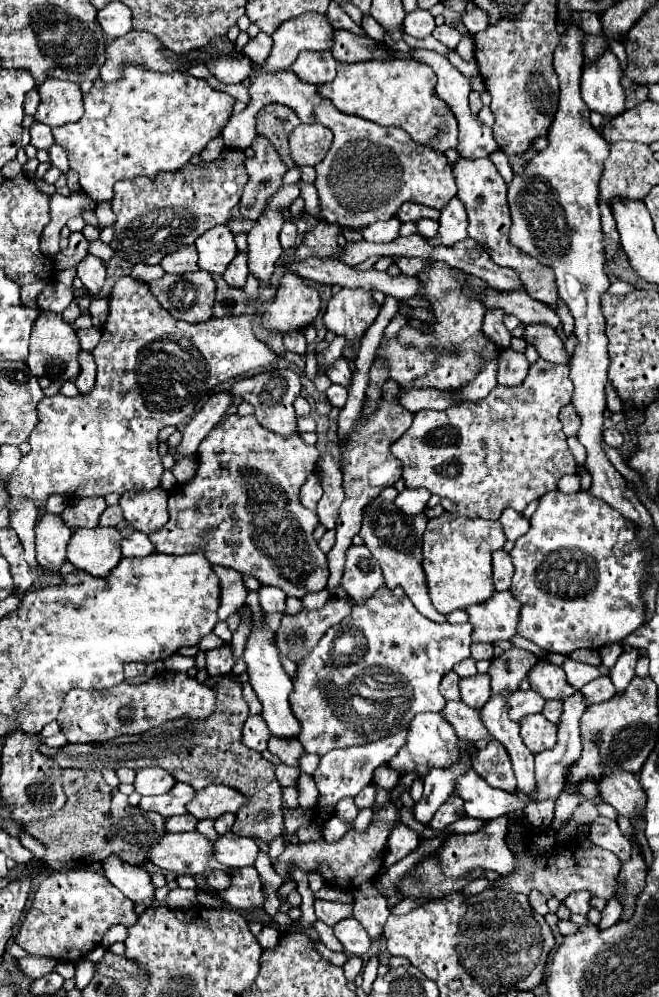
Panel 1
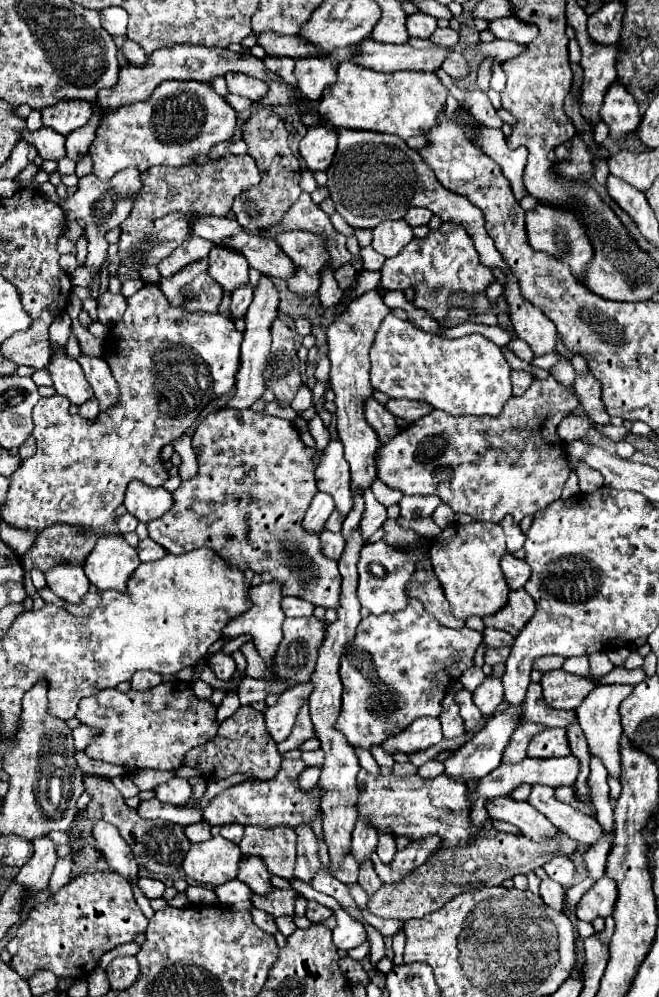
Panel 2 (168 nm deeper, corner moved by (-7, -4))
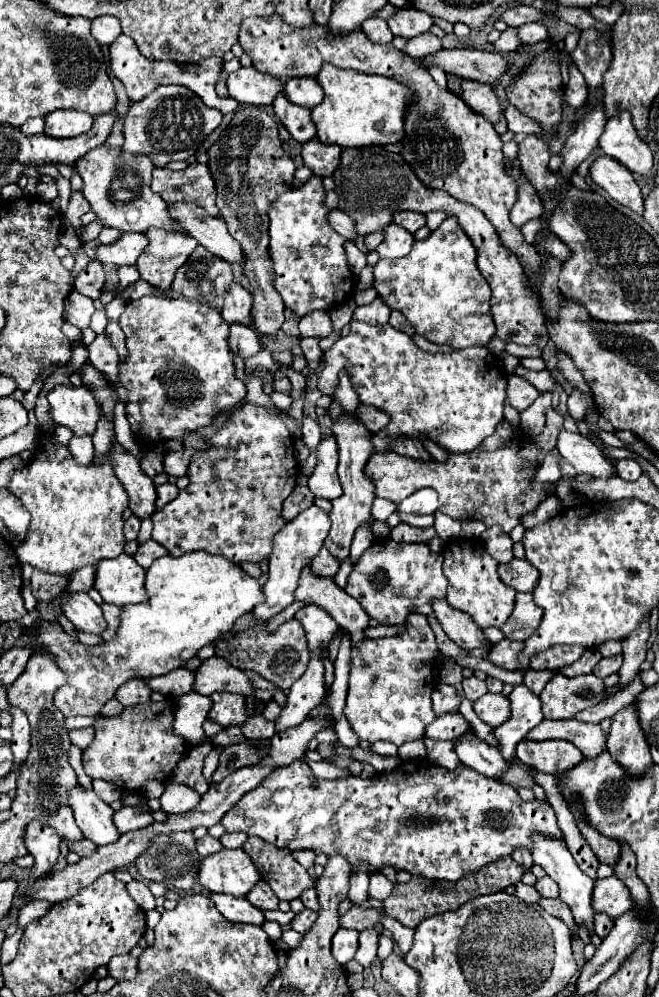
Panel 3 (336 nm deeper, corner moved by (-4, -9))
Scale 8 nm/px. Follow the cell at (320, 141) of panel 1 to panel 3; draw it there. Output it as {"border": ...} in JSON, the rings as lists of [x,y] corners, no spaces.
{"border":[[[313,138],[303,144],[301,156],[305,160],[305,166],[309,166],[317,176],[325,178],[325,176],[331,176],[335,172],[335,168],[339,166],[341,152],[343,152],[343,148],[337,148],[331,144],[321,144],[317,138]]]}

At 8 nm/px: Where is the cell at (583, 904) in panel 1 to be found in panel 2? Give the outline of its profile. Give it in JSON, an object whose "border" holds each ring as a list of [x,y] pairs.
{"border":[[[610,877],[598,879],[592,889],[588,889],[576,907],[576,917],[582,921],[592,923],[596,917],[608,917],[612,915],[614,903],[616,903],[616,883]]]}

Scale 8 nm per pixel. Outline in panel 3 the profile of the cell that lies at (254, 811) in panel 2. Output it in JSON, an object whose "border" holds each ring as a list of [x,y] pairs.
{"border":[[[295,760],[289,766],[277,768],[253,792],[247,792],[247,796],[243,796],[233,806],[233,810],[229,810],[223,816],[221,824],[227,828],[227,832],[247,832],[249,836],[259,836],[259,838],[275,844],[277,848],[287,848],[291,852],[295,852],[295,850],[313,850],[315,854],[325,854],[325,856],[341,854],[341,856],[347,858],[347,862],[351,864],[351,868],[357,868],[357,864],[369,864],[369,872],[371,874],[381,872],[385,866],[393,866],[395,870],[405,870],[411,876],[421,876],[421,878],[429,878],[429,880],[449,880],[449,882],[457,882],[465,874],[479,872],[487,864],[491,864],[491,862],[495,862],[499,858],[511,856],[513,850],[519,850],[519,848],[533,850],[533,832],[541,832],[543,836],[557,836],[559,840],[563,840],[563,832],[561,832],[561,828],[557,824],[557,818],[555,818],[555,812],[553,812],[553,808],[551,808],[551,804],[547,800],[525,802],[525,800],[519,798],[519,794],[517,794],[515,788],[509,788],[509,784],[501,784],[499,780],[481,776],[479,772],[473,772],[471,768],[465,768],[463,764],[459,764],[455,770],[447,770],[443,766],[437,766],[437,764],[429,764],[427,762],[427,768],[425,768],[425,762],[421,762],[421,760],[411,760],[411,762],[409,760],[403,760],[391,772],[381,772],[381,774],[375,774],[371,778],[351,776],[347,780],[319,780],[319,778],[313,776],[313,772],[311,772],[311,768],[309,768],[309,764],[305,760]]]}

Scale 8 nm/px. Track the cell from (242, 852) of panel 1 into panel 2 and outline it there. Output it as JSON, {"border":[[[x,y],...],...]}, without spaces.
{"border":[[[248,855],[240,859],[240,873],[238,879],[244,881],[254,893],[268,893],[270,891],[270,875],[264,867],[264,861],[256,859],[256,855]]]}

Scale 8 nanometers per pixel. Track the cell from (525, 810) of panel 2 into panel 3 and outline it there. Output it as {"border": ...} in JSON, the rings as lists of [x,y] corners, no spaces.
{"border":[[[535,834],[533,836],[535,840],[535,848],[533,848],[533,862],[543,866],[543,870],[547,872],[547,876],[551,876],[557,884],[559,884],[559,898],[571,908],[571,914],[575,918],[575,922],[583,928],[589,930],[589,934],[593,934],[593,906],[591,906],[591,896],[593,896],[593,880],[583,874],[577,866],[577,862],[573,860],[571,852],[567,850],[565,842],[561,840],[555,840],[555,838],[549,838],[549,836],[541,836],[541,834]]]}

